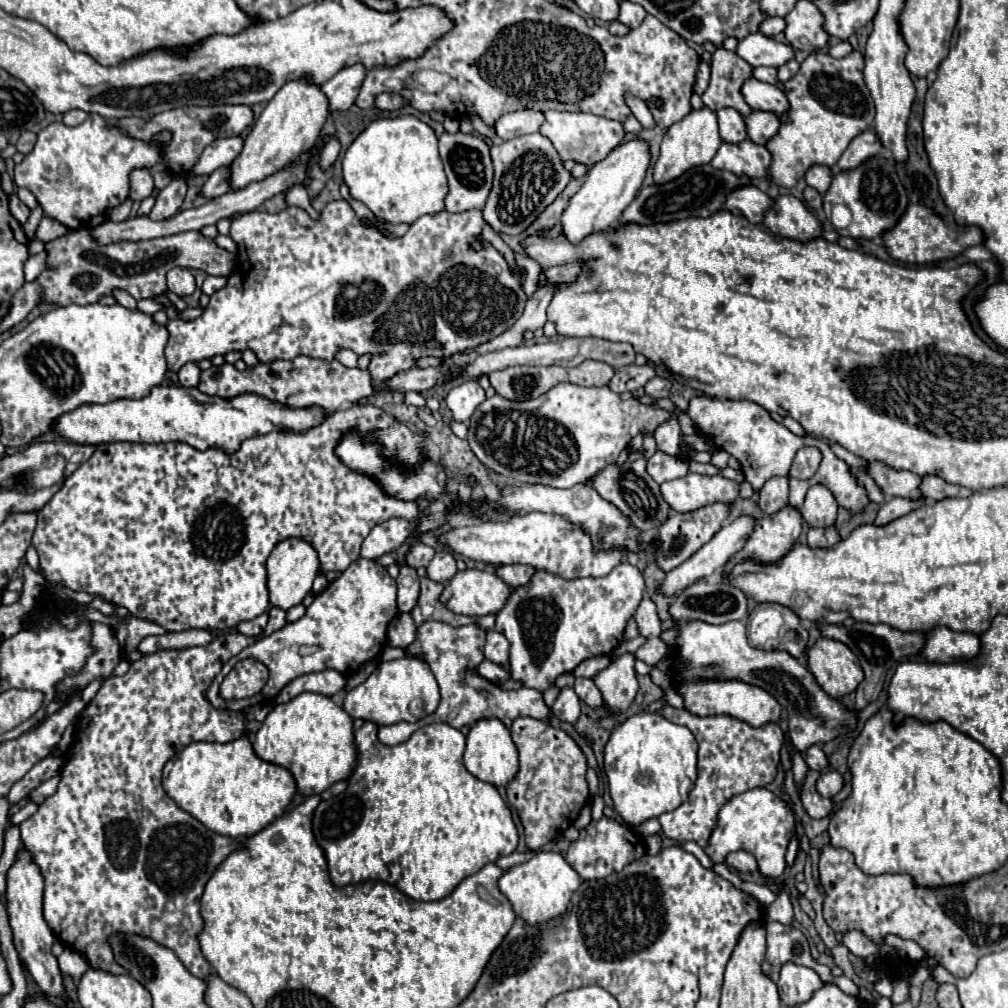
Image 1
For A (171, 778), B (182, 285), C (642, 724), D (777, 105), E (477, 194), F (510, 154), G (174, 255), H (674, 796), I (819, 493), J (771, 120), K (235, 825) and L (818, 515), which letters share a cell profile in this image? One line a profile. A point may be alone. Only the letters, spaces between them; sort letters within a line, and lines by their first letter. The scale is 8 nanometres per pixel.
A K
B
C H
D
E
F
G
I L
J

